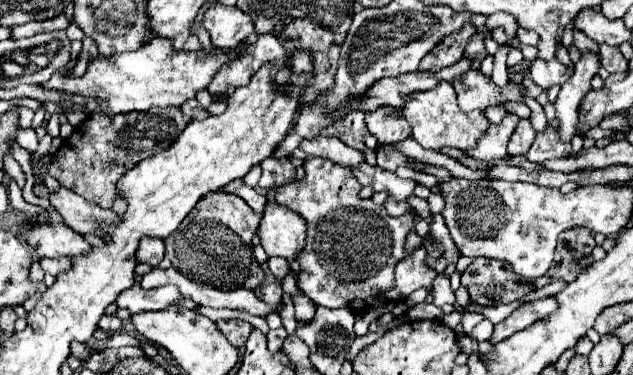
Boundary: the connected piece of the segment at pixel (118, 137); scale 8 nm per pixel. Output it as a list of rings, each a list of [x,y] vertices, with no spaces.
[[[164,107],[158,111],[132,111],[132,113],[94,113],[78,125],[70,139],[62,143],[52,157],[48,173],[60,181],[62,187],[78,193],[90,203],[110,209],[118,197],[118,181],[136,167],[142,159],[158,155],[184,131],[190,117],[180,107]]]

